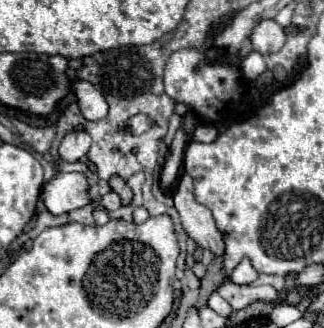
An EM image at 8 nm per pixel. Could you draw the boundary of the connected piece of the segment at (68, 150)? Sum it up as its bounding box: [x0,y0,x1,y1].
[59,130,91,162]

